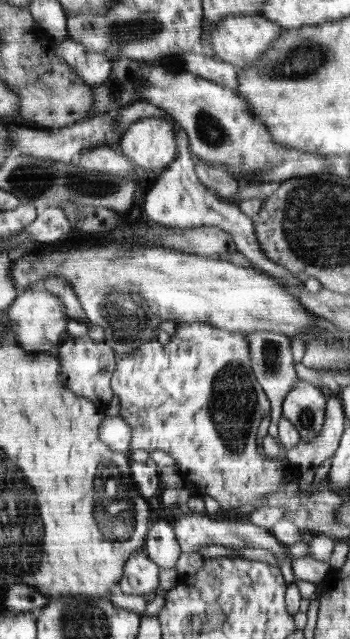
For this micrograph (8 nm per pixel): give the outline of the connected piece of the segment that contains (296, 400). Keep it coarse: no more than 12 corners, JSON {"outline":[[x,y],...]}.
{"outline":[[298,380],[282,402],[301,440],[314,440],[324,424],[326,396]]}

